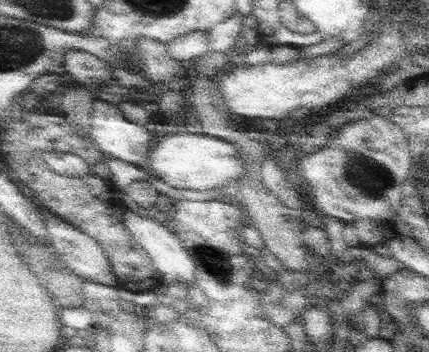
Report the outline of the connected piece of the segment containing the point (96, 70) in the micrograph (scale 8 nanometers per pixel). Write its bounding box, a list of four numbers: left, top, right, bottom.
[64,50,114,86]

